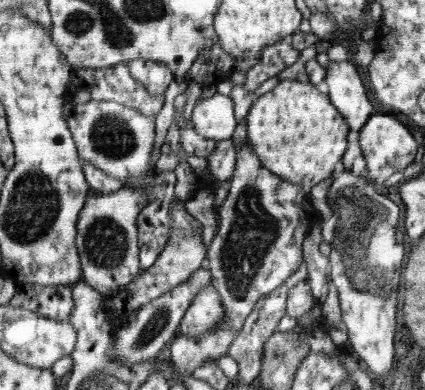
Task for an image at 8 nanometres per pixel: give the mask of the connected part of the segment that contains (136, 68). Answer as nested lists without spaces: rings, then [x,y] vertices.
[[[131,59],[127,62],[132,77],[146,87],[151,96],[164,96],[172,81],[171,69],[160,62],[148,59]]]

